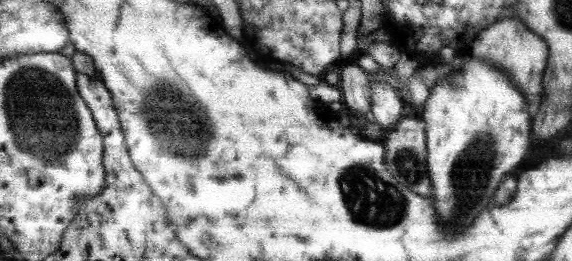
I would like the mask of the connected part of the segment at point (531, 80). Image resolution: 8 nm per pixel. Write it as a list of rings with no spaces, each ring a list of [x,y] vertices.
[[[504,17],[496,21],[479,33],[468,53],[472,57],[483,58],[501,66],[526,95],[530,103],[529,113],[533,117],[539,113],[542,101],[547,98],[544,97],[544,73],[548,68],[550,49],[548,43],[529,29],[521,18]]]

